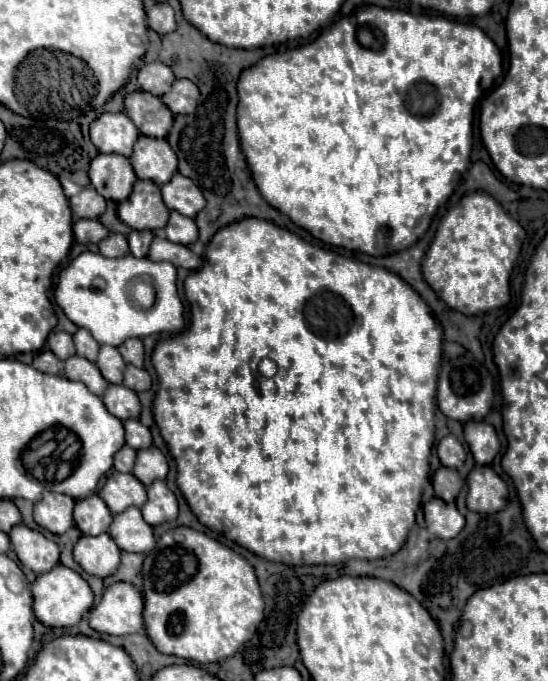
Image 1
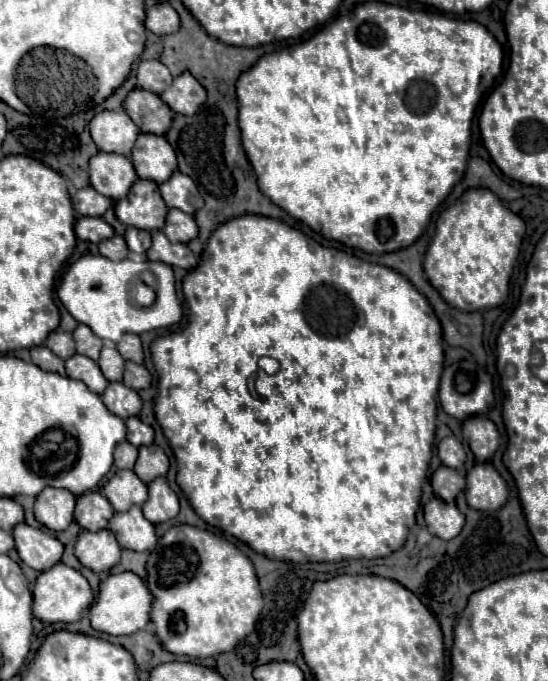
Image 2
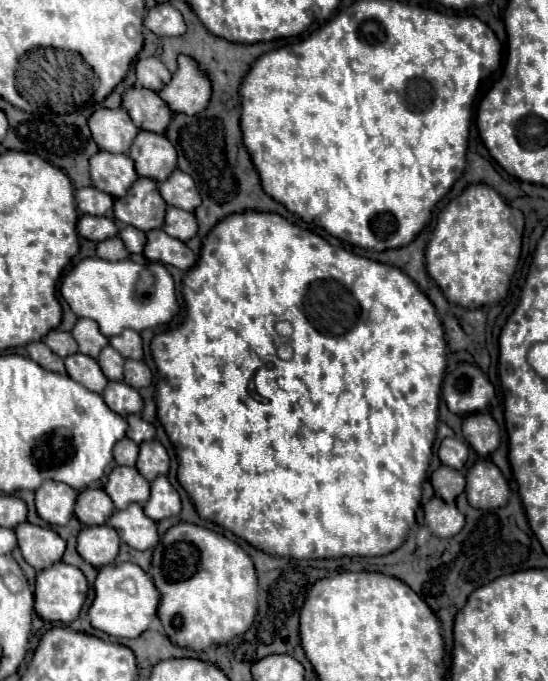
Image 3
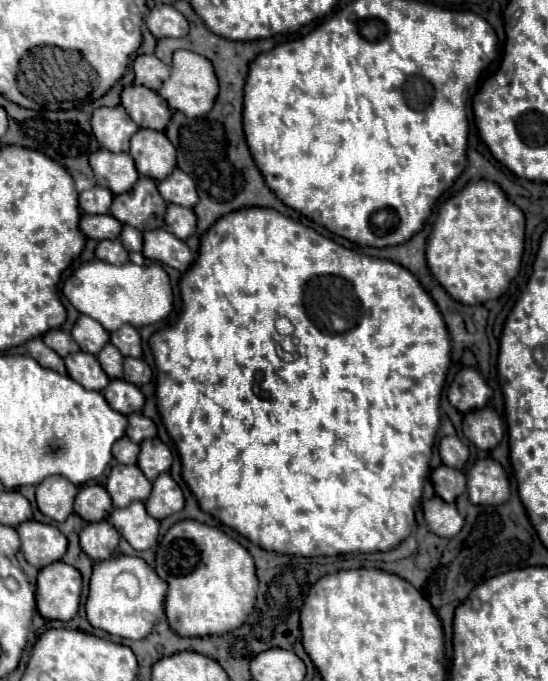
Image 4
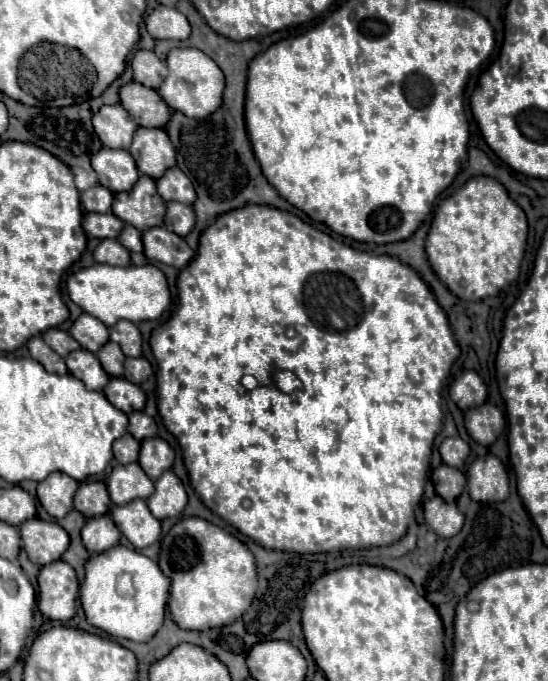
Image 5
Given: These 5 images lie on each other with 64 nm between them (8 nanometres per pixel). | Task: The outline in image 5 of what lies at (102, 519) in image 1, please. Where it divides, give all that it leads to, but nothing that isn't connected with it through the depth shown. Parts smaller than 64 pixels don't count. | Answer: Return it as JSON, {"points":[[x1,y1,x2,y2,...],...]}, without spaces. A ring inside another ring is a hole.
{"points":[[80,482,74,496,74,508,86,518,106,514,110,510,110,496,104,482]]}

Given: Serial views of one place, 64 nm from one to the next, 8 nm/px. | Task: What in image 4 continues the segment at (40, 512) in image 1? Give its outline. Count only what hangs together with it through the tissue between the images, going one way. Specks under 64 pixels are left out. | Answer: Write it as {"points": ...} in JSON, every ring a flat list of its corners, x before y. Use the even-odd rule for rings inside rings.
{"points":[[50,476,36,486,36,502,40,512,56,522,64,522,72,514,76,494,78,486,66,482,62,476]]}

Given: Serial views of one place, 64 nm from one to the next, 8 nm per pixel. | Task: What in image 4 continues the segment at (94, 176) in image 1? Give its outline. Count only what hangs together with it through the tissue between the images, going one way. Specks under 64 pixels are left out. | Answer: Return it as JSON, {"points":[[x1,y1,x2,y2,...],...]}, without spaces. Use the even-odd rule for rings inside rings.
{"points":[[100,148,90,156,94,180,98,186,108,188,112,194,124,194,138,180,134,160,126,152,110,152]]}

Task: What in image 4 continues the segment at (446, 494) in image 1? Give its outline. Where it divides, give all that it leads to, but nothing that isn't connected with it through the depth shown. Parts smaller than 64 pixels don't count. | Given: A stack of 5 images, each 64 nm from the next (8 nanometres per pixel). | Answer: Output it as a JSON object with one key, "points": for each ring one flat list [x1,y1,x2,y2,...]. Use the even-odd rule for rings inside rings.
{"points":[[438,466,432,476,430,476,434,490,440,498,444,498,446,502,454,502,466,488,466,478,460,470,454,470,450,466]]}

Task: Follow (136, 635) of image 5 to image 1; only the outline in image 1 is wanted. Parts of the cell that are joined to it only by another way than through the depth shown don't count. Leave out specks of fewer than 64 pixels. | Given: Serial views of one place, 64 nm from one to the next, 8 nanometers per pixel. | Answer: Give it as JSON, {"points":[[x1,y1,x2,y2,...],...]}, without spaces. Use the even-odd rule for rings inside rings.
{"points":[[114,582,108,586,102,594,100,604,96,604,90,610,90,626,96,632,106,632,112,636,124,636,124,634,136,634,142,632,142,592,132,582]]}

